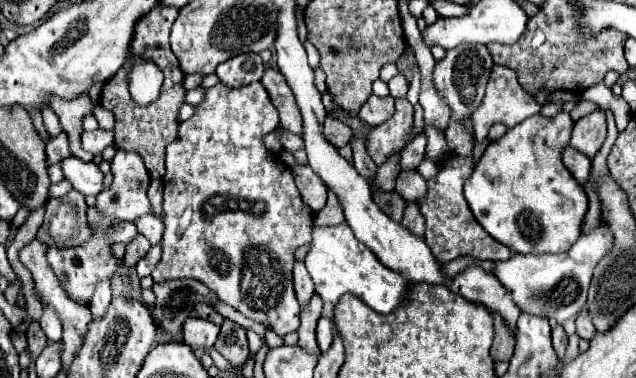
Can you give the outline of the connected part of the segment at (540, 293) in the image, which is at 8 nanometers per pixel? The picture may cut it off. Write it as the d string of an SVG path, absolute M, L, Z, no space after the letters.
M599 224L593 232L581 234L579 240L565 254L541 254L541 256L513 254L509 260L495 262L493 276L505 288L509 288L509 292L513 294L513 302L521 312L555 318L559 324L563 324L567 318L583 310L593 268L609 252L611 246L613 246L613 234L607 230L605 224Z

